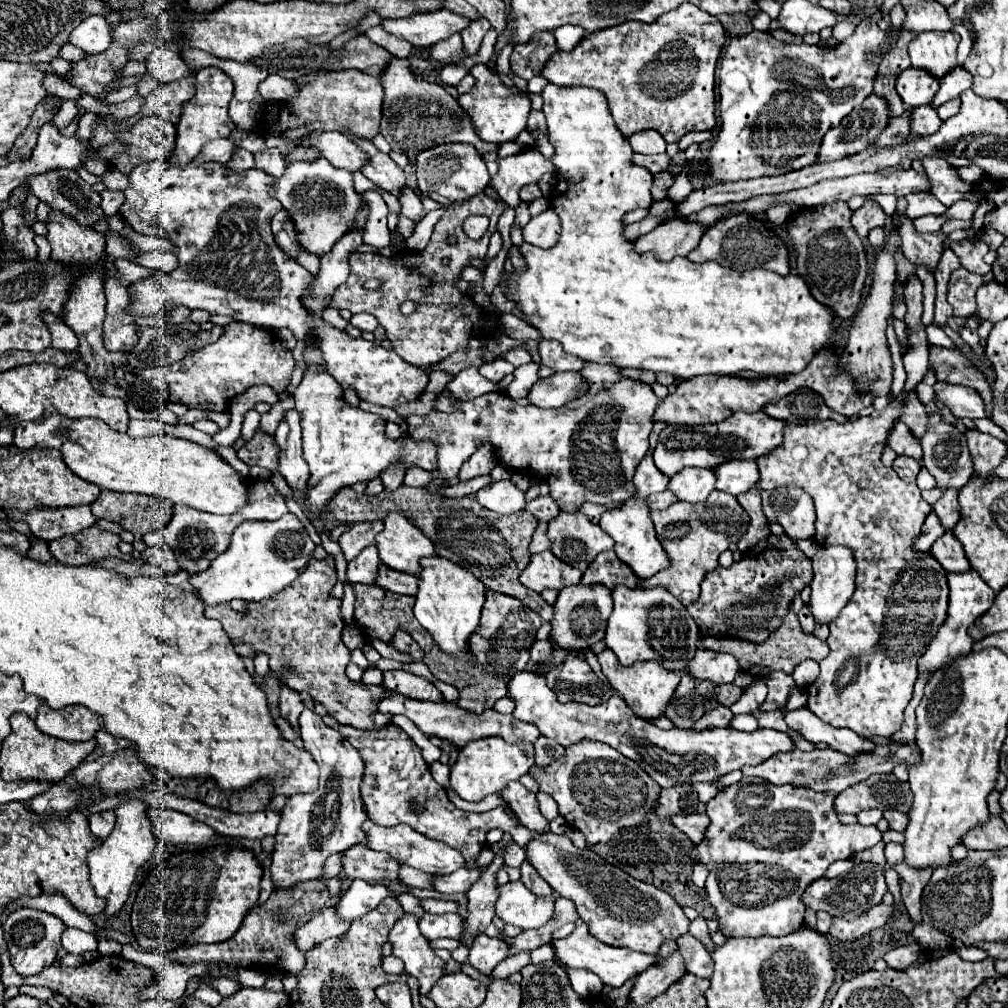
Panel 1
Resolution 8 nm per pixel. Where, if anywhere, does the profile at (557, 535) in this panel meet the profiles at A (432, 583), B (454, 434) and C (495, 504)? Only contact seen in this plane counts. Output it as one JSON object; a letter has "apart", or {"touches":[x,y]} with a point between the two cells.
{"A":"apart","B":{"touches":[570,511]},"C":"apart"}

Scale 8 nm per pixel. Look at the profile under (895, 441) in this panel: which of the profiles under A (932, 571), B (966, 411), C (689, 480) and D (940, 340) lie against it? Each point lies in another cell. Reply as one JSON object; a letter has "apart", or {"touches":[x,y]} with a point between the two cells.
{"A":{"touches":[891,430]},"B":"apart","C":"apart","D":"apart"}

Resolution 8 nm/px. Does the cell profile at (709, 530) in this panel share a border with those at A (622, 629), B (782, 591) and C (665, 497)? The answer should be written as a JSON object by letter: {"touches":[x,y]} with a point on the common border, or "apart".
{"A":{"touches":[667,590]},"B":{"touches":[701,583]},"C":{"touches":[664,508]}}

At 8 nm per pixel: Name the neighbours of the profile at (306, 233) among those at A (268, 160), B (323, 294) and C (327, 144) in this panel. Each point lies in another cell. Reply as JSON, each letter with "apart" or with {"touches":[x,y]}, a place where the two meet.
{"A":{"touches":[283,172]},"B":{"touches":[345,233]},"C":{"touches":[337,167]}}

